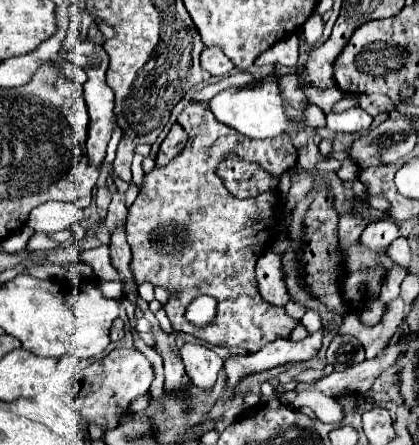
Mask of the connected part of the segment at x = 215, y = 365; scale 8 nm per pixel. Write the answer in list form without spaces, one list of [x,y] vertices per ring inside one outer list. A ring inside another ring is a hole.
[[[185,344],[179,352],[183,356],[183,364],[191,382],[209,392],[217,382],[217,374],[223,368],[223,360],[203,344]]]

